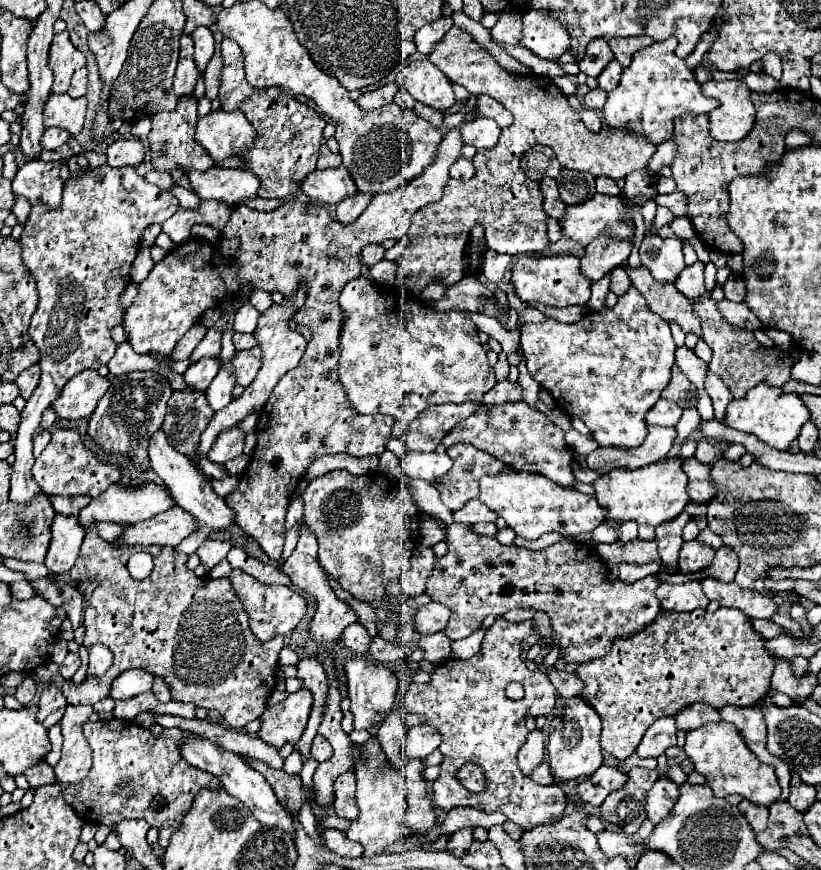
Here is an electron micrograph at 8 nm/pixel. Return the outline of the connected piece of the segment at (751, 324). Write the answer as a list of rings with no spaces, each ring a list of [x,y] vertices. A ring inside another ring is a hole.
[[[721,299],[717,301],[717,307],[721,312],[721,315],[731,323],[731,325],[737,325],[745,331],[751,331],[755,333],[757,329],[763,327],[763,323],[753,315],[753,311],[745,305],[745,303],[733,303],[733,301],[727,301],[727,299]]]

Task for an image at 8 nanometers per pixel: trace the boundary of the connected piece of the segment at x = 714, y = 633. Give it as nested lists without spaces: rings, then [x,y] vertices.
[[[695,609],[691,613],[659,613],[655,617],[653,623],[649,623],[647,627],[643,627],[639,633],[635,635],[629,635],[629,637],[617,637],[609,649],[607,655],[599,657],[599,659],[593,659],[589,663],[581,663],[579,669],[577,669],[577,675],[579,679],[585,683],[585,689],[583,689],[583,695],[587,697],[587,701],[591,703],[591,707],[599,713],[601,717],[601,723],[603,723],[603,731],[601,731],[601,749],[611,753],[613,757],[617,759],[627,759],[631,753],[635,753],[645,729],[659,717],[667,717],[667,715],[675,715],[679,709],[687,707],[687,705],[693,705],[693,703],[707,703],[715,709],[723,707],[723,705],[739,705],[739,707],[749,707],[749,705],[755,705],[759,703],[765,695],[767,695],[767,689],[769,689],[769,681],[771,681],[771,675],[773,675],[773,669],[777,665],[777,657],[765,647],[765,639],[761,637],[761,633],[755,631],[755,627],[751,625],[751,619],[739,611],[739,609],[717,609],[715,613],[707,613],[705,609]]]

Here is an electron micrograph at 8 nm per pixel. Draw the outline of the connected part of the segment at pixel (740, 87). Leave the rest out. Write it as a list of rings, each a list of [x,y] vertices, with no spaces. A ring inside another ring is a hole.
[[[739,79],[733,81],[707,81],[701,85],[703,95],[713,97],[719,101],[719,107],[715,107],[709,113],[709,133],[713,139],[717,141],[741,141],[753,127],[755,121],[755,107],[751,101],[751,89],[747,85],[743,85]]]

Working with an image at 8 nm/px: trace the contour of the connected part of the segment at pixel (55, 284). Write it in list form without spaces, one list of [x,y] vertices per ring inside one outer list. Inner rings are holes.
[[[109,165],[85,171],[81,181],[69,179],[63,189],[63,203],[55,213],[31,209],[21,235],[23,265],[37,281],[39,303],[31,315],[27,335],[37,345],[41,359],[41,381],[27,399],[15,435],[15,463],[11,473],[11,499],[17,503],[35,497],[39,487],[31,477],[33,433],[41,413],[59,397],[63,385],[83,369],[99,369],[115,353],[109,331],[121,325],[119,295],[131,283],[129,269],[139,251],[139,237],[147,225],[163,223],[179,209],[177,199],[151,187],[131,165],[111,169]]]

